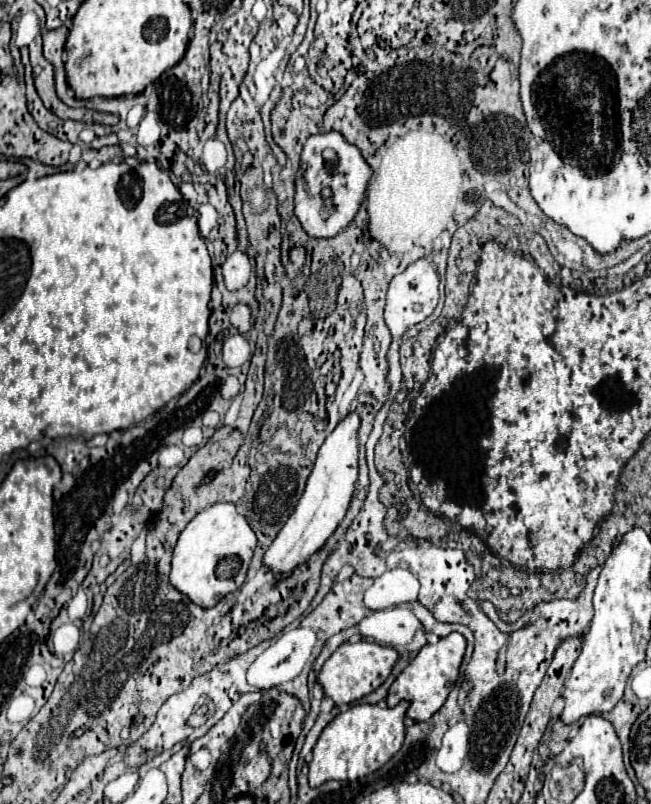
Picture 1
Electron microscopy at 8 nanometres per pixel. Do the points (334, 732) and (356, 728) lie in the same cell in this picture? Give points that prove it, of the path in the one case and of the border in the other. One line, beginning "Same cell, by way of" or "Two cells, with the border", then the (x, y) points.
Same cell, by way of (344, 734)

